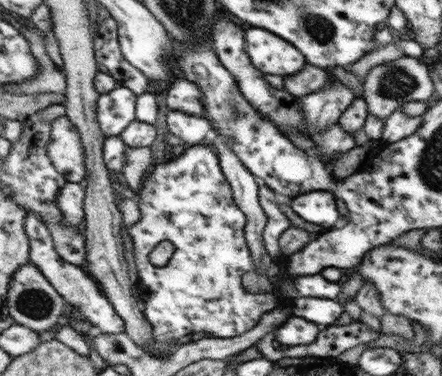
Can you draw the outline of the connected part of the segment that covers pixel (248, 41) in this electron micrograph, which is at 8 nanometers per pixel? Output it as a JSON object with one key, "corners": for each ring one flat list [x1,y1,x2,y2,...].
{"corners":[[261,28,244,33,245,49,258,72,290,76,304,68,305,56,290,42]]}

